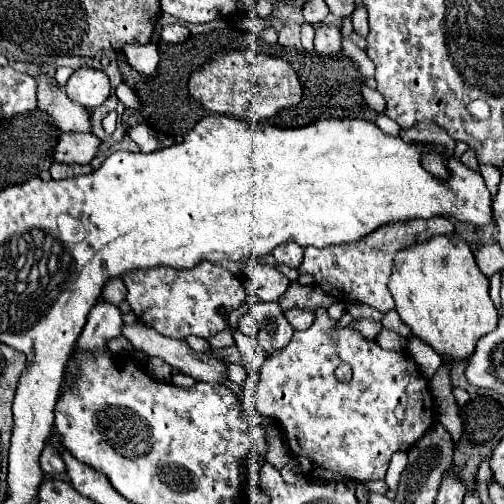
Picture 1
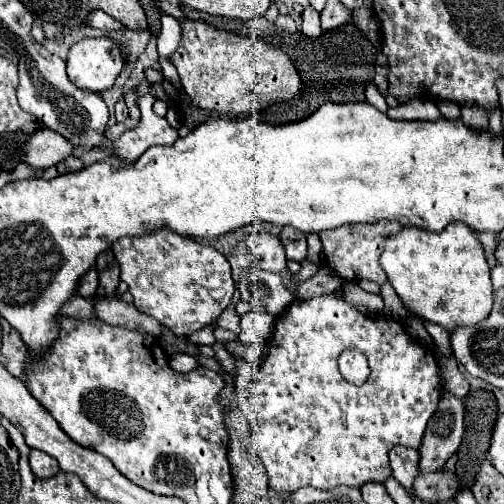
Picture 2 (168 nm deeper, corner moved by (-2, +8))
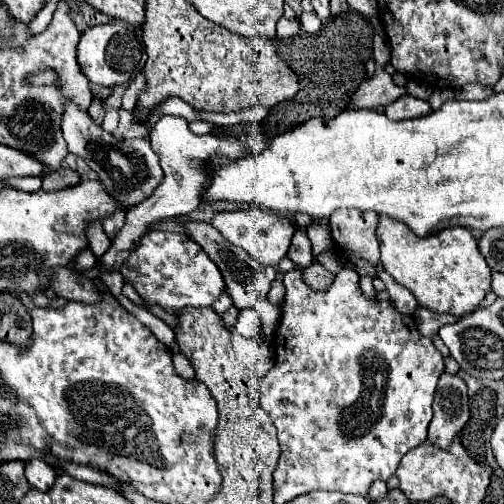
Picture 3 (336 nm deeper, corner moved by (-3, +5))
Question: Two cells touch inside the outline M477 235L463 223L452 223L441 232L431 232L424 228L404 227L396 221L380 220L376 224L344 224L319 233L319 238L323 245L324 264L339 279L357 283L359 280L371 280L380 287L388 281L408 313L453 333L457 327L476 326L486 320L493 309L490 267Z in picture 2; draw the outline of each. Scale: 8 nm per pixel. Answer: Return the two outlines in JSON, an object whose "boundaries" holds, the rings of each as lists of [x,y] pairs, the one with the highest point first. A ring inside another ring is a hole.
{"boundaries":[[[[380,220],[376,224],[344,224],[334,230],[319,233],[322,251],[324,254],[324,264],[333,270],[339,279],[349,282],[359,280],[371,280],[375,284],[383,287],[388,279],[383,268],[381,268],[380,259],[384,249],[384,242],[400,232],[404,226],[401,223],[391,220]]],[[[452,223],[441,232],[407,226],[385,240],[380,259],[381,268],[408,313],[441,326],[449,333],[453,333],[457,327],[476,326],[489,317],[493,309],[494,289],[491,284],[490,267],[477,235],[478,233],[466,224]]]]}

